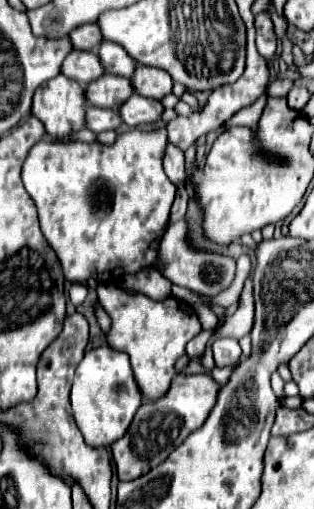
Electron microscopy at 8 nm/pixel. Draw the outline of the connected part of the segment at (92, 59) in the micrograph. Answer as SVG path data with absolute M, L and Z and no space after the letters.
M73 49L67 59L63 61L61 73L83 83L89 85L91 81L99 79L105 73L105 67L99 61L99 55L95 51L77 51Z

